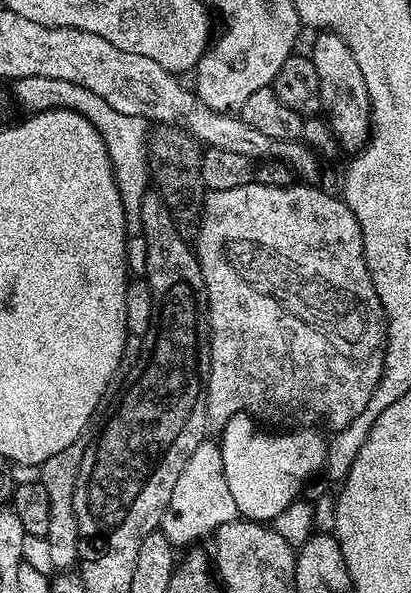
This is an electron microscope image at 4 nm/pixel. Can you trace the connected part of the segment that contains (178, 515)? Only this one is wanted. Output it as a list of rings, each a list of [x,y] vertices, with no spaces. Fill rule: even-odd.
[[[205,440],[185,462],[177,483],[173,486],[172,497],[162,515],[159,530],[173,546],[189,544],[201,534],[213,532],[221,525],[238,519],[236,502],[229,486],[226,485],[224,463],[221,462],[221,452],[218,443]]]

